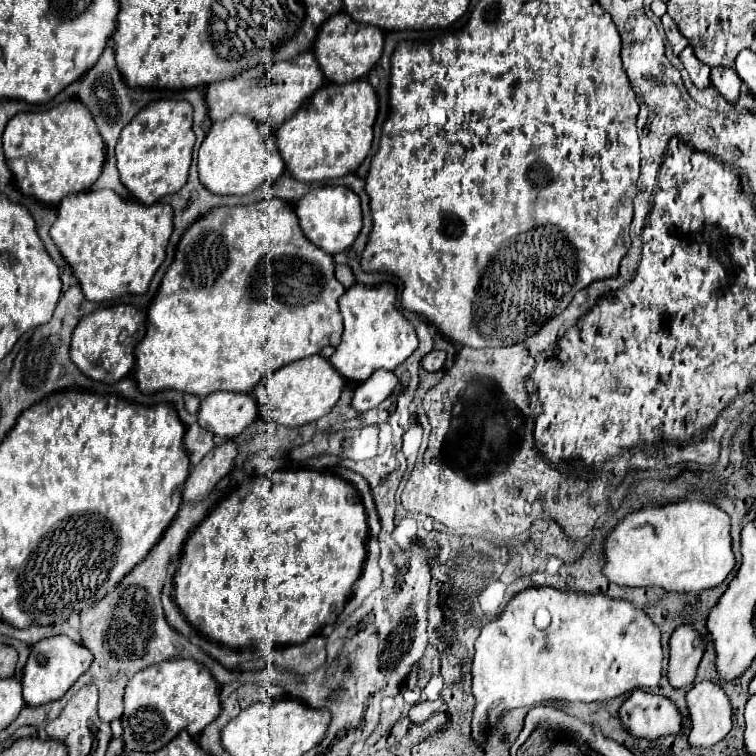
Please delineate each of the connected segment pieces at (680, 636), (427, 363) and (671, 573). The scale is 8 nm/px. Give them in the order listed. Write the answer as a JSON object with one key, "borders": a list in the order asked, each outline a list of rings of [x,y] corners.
{"borders":[[[[691,625],[675,629],[669,639],[669,667],[667,679],[671,687],[683,689],[693,685],[697,665],[703,657],[703,641]]],[[[431,351],[429,355],[425,355],[425,357],[421,359],[421,367],[423,367],[425,371],[431,371],[431,373],[441,371],[443,365],[445,365],[445,353],[443,353],[443,351]]],[[[695,493],[689,501],[679,505],[667,505],[661,509],[641,509],[629,513],[617,529],[605,541],[605,575],[609,581],[627,587],[661,587],[671,593],[701,593],[709,587],[717,587],[735,567],[735,557],[731,551],[729,517],[715,505],[707,501],[703,493]]]]}

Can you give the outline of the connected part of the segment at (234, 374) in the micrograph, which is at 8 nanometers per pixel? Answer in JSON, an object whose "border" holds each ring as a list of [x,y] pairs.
{"border":[[[265,199],[261,203],[243,205],[243,207],[215,207],[213,211],[209,211],[207,215],[197,219],[197,223],[193,223],[193,227],[189,227],[183,233],[183,237],[177,245],[175,261],[171,263],[169,271],[165,273],[161,287],[157,291],[157,297],[153,299],[153,303],[147,311],[149,327],[147,327],[145,339],[137,345],[137,351],[135,351],[135,377],[137,377],[139,391],[155,393],[161,389],[177,389],[183,393],[197,395],[201,399],[215,391],[251,393],[265,375],[271,375],[273,371],[277,371],[293,361],[315,355],[325,345],[333,345],[333,347],[339,345],[341,333],[343,333],[343,323],[341,323],[341,313],[339,313],[337,301],[343,293],[345,293],[343,285],[335,279],[333,257],[327,255],[325,251],[321,251],[319,247],[315,247],[313,243],[309,243],[309,239],[305,239],[303,231],[299,229],[297,215],[289,203],[285,203],[281,199]]]}

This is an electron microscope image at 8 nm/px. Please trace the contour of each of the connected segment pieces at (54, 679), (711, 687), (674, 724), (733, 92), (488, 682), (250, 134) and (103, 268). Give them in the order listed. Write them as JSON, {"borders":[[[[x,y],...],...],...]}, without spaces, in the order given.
{"borders":[[[[53,635],[53,637],[41,639],[39,643],[31,645],[31,655],[29,655],[25,671],[23,671],[25,703],[37,707],[37,705],[45,705],[49,701],[57,701],[89,669],[91,663],[93,663],[93,655],[89,653],[89,649],[81,643],[71,641],[65,635]]],[[[703,681],[695,683],[695,687],[687,693],[687,709],[691,719],[691,731],[687,735],[689,747],[713,747],[731,731],[731,705],[719,683]]],[[[633,691],[619,707],[619,719],[623,729],[637,741],[655,741],[665,735],[677,735],[681,729],[681,717],[677,707],[659,695],[645,691]]],[[[733,69],[729,71],[711,71],[711,85],[729,101],[735,103],[741,95],[741,79]]],[[[529,587],[517,593],[505,611],[487,623],[475,643],[473,659],[473,721],[471,739],[485,749],[487,733],[507,711],[535,707],[543,701],[609,701],[633,689],[655,689],[661,679],[663,649],[659,629],[629,601],[611,599],[601,593],[577,595],[551,587]]],[[[233,113],[225,121],[215,121],[199,147],[199,179],[217,195],[247,195],[265,181],[277,179],[285,171],[285,163],[277,147],[269,149],[259,131],[259,123],[247,115]]],[[[111,189],[67,195],[59,203],[51,237],[71,265],[83,295],[101,303],[127,293],[145,293],[155,271],[165,261],[165,247],[173,231],[173,209],[167,203],[141,205],[119,197]]]]}

